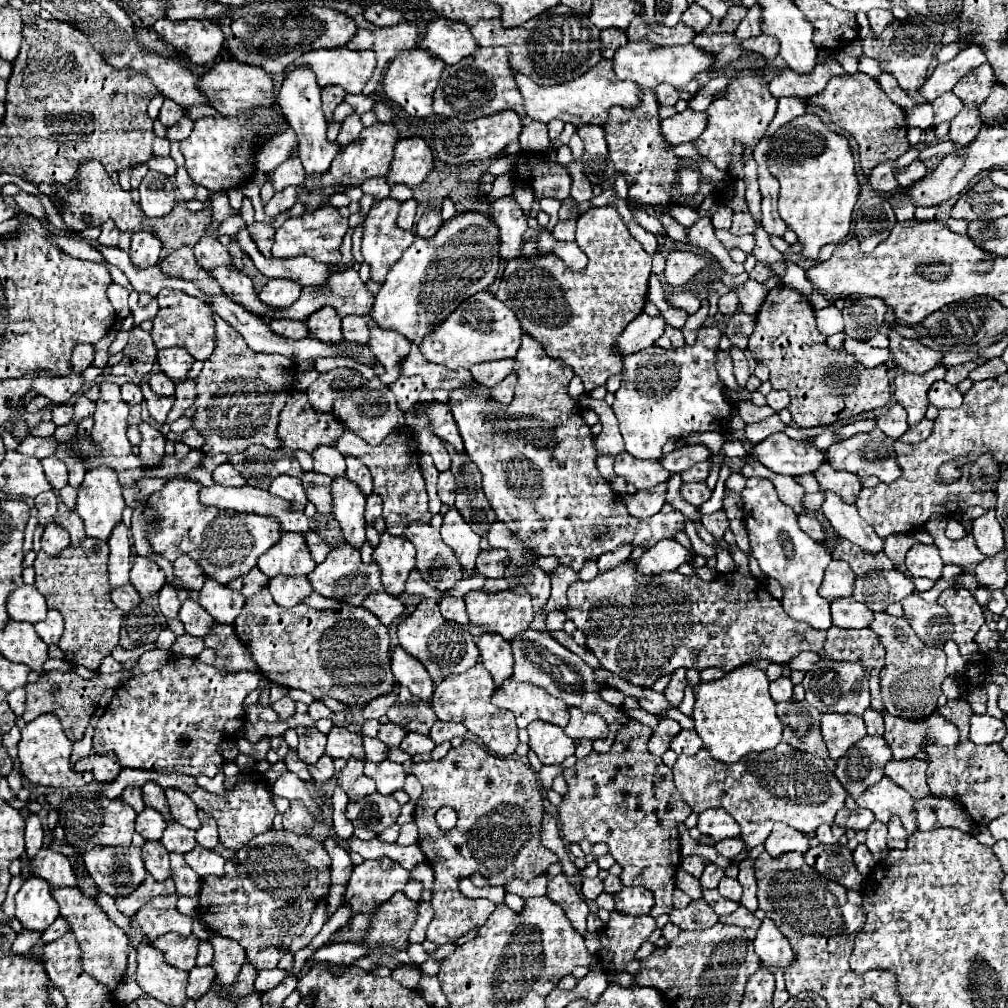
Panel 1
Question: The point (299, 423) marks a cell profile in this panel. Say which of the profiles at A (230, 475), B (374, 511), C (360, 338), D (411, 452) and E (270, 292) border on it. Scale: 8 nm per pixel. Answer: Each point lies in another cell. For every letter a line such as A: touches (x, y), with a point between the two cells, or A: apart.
A: apart
B: apart
C: apart
D: touches (338, 437)
E: apart

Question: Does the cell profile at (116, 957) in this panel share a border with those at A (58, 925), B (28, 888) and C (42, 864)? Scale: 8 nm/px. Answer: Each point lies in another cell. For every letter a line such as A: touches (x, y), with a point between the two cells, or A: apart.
A: touches (66, 921)
B: touches (54, 900)
C: touches (62, 885)

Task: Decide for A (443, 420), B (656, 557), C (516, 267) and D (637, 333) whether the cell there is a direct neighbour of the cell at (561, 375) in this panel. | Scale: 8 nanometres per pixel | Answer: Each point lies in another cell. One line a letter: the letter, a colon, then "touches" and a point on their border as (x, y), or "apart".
A: touches (457, 427)
B: touches (659, 540)
C: touches (548, 355)
D: apart

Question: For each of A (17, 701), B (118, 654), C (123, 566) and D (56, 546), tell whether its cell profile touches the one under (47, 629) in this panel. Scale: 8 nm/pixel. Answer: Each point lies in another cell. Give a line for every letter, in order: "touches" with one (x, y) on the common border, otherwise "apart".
A: apart
B: apart
C: apart
D: apart

